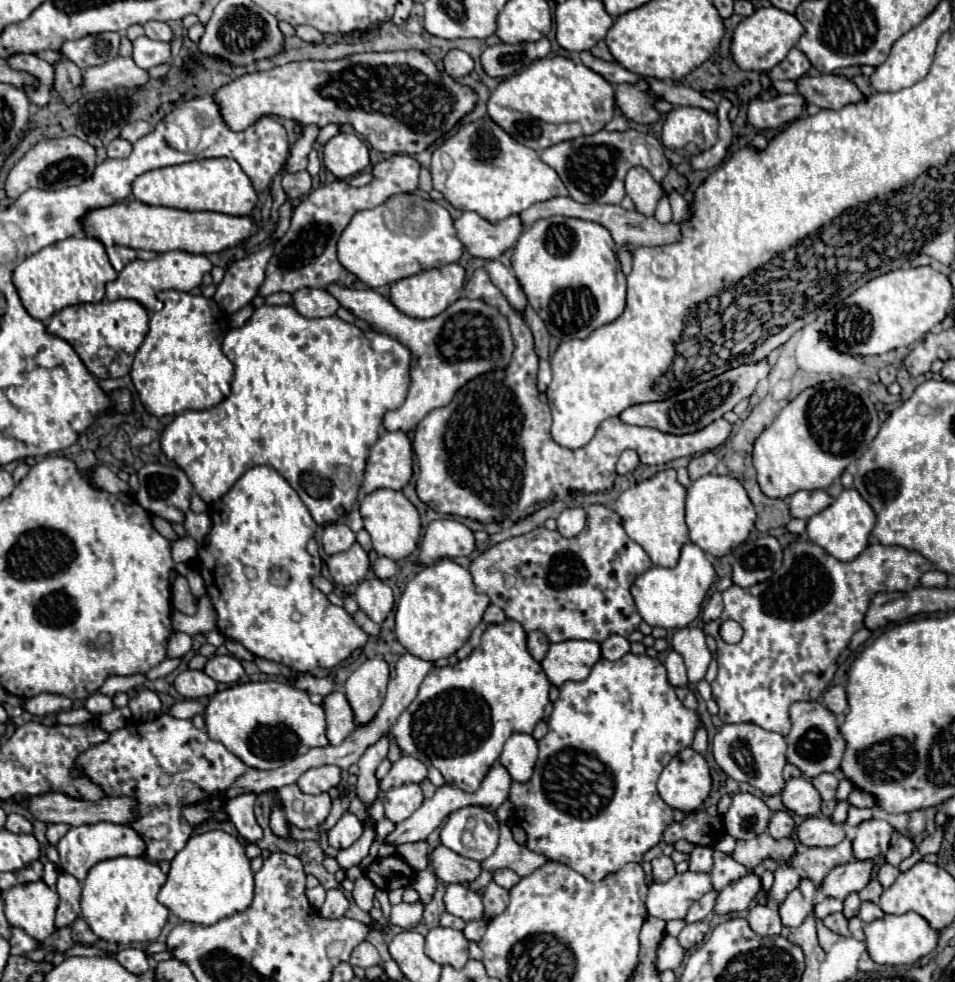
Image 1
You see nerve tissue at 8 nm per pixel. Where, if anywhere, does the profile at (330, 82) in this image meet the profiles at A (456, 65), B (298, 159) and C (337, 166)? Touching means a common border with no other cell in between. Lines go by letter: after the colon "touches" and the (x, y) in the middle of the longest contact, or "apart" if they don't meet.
A: touches (449, 75)
B: touches (311, 124)
C: touches (362, 139)

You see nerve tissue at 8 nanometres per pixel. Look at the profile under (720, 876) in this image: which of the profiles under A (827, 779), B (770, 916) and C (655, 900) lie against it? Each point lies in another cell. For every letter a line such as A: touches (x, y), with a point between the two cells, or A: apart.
A: apart
B: apart
C: touches (711, 882)

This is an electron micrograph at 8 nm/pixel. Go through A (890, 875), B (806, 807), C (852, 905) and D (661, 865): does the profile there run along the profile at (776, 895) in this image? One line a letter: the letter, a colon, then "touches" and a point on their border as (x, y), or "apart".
A: apart
B: apart
C: apart
D: apart

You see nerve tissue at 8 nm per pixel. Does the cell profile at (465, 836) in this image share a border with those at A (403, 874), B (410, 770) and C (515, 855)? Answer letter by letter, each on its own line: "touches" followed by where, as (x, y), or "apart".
A: apart
B: apart
C: touches (497, 844)

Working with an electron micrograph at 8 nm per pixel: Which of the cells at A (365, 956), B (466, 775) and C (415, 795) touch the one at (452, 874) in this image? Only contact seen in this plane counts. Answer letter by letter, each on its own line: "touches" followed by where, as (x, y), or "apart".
A: apart
B: apart
C: apart

